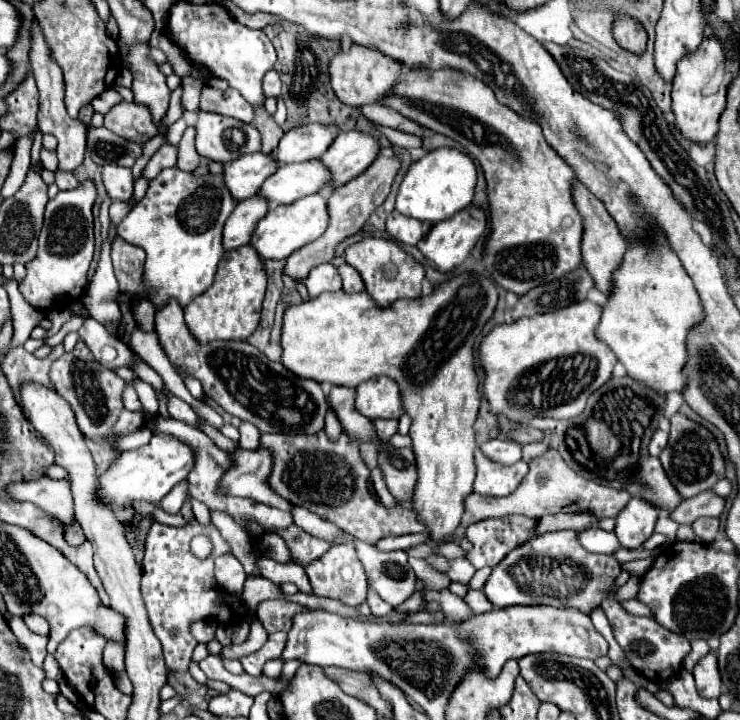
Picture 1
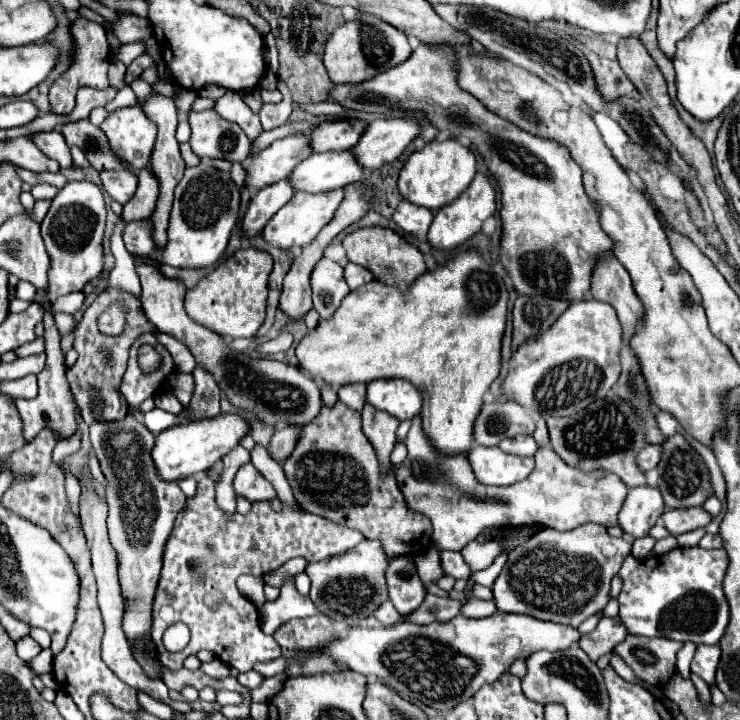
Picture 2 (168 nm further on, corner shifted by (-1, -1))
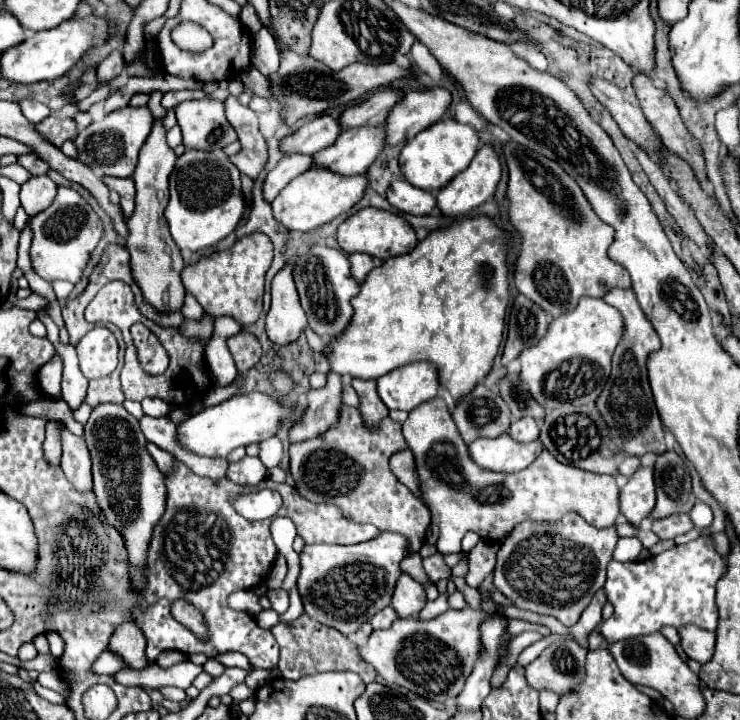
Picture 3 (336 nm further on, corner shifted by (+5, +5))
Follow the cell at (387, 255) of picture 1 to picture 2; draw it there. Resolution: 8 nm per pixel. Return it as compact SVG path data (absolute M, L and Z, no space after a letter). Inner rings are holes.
M375 226L375 228L355 230L355 232L351 232L351 234L345 236L343 248L347 252L347 258L351 260L345 266L345 280L347 280L347 284L349 284L351 290L361 288L361 286L365 286L369 282L369 270L373 272L375 280L379 280L379 282L383 282L387 286L393 286L397 290L409 290L413 286L413 282L421 274L427 272L423 254L413 244L409 244L405 238L401 238L397 232L393 232L389 228Z

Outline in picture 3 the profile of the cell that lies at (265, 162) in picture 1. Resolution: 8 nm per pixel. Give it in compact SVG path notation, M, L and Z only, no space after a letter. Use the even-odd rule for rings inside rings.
M321 114L315 120L309 120L307 124L303 124L291 136L283 138L281 150L287 154L291 154L291 152L315 154L315 152L335 144L335 138L339 138L341 132L343 132L343 128L339 126L337 116Z

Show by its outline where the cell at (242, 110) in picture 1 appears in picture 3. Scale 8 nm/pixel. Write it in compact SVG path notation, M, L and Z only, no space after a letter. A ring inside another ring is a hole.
M231 96L225 102L225 110L227 110L227 120L235 128L241 142L241 150L231 156L231 162L235 162L235 166L239 166L243 174L255 180L259 172L265 168L269 158L267 142L259 132L259 120L255 112L249 110L247 106L241 106L235 96Z

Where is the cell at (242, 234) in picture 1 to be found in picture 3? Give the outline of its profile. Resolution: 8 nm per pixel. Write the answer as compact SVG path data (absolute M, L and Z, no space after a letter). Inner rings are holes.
M307 154L285 156L265 178L265 186L263 186L265 198L271 202L295 176L309 170L311 164L313 164L313 156L307 156Z

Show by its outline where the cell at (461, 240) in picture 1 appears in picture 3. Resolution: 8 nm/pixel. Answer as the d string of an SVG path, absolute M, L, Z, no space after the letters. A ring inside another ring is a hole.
M485 144L471 160L471 166L467 166L463 174L457 174L443 190L439 190L437 206L447 216L467 214L493 196L499 180L499 154L491 144Z

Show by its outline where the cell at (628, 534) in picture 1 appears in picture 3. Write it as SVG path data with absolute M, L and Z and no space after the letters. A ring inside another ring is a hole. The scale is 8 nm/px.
M639 466L639 470L621 488L621 514L633 526L651 514L655 506L653 466Z

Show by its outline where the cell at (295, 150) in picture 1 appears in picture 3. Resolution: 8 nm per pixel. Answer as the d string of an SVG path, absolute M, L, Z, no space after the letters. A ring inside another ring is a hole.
M391 88L377 90L365 102L359 102L355 106L349 106L339 116L339 124L343 128L383 124L387 120L387 114L391 112L391 106L395 106L401 98L403 98L403 92L401 90L391 90Z

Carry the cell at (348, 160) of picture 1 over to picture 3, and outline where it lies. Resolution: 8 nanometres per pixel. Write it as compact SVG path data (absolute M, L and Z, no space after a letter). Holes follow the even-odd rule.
M441 86L407 92L387 116L387 146L411 140L415 134L441 120L449 110L449 104L451 92Z

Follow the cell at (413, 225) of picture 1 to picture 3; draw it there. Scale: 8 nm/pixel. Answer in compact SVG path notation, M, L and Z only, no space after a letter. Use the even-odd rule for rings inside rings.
M395 178L391 182L391 186L387 190L387 200L399 212L407 212L407 214L415 214L415 216L431 214L431 210L435 208L435 196L431 192L419 190L403 178Z

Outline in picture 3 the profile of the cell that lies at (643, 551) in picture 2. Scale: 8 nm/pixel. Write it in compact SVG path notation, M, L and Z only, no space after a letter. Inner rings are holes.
M633 536L633 538L619 538L619 542L617 542L615 550L613 550L613 560L621 560L621 562L637 560L641 550L643 550L643 546L641 546L637 536Z

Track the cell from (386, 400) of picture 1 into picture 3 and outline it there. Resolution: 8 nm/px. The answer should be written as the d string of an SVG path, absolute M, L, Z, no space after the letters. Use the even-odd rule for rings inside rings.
M411 362L377 380L377 392L389 410L413 410L437 396L439 374L431 362Z

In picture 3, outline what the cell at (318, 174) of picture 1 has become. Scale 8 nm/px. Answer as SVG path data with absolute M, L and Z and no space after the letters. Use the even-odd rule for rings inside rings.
M367 126L359 130L343 130L339 140L313 154L315 166L327 166L339 174L361 174L385 148L383 126Z

